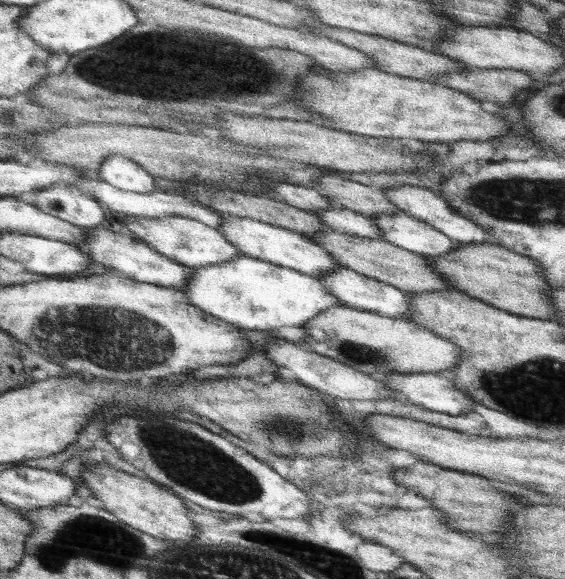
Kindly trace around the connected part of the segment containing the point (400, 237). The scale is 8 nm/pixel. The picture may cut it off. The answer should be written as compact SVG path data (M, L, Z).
M405 212L371 217L381 230L381 239L426 257L451 254L461 245L459 240Z

